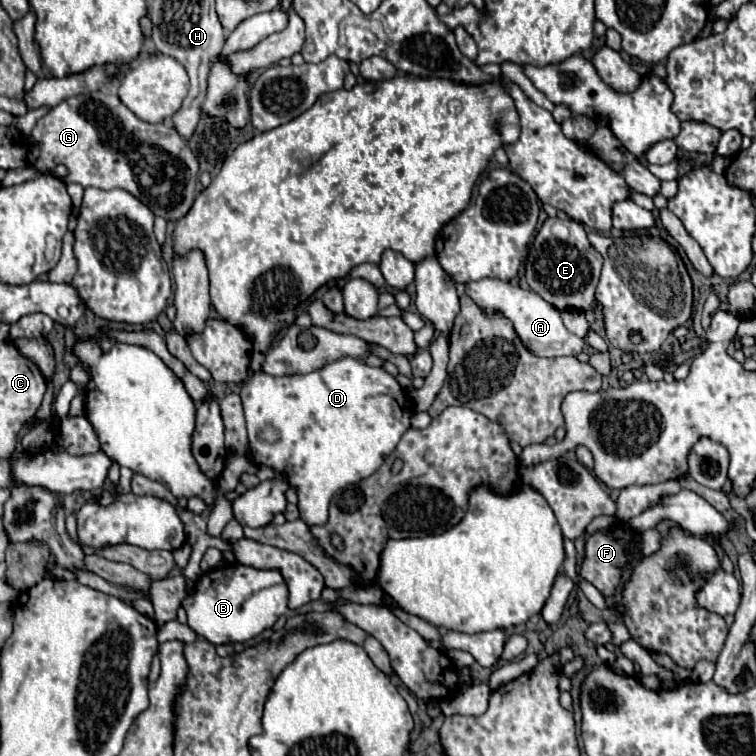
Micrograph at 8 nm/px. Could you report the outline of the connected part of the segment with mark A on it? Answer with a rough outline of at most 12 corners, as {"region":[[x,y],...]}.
{"region":[[502,279],[466,283],[536,357],[580,355],[558,309]]}

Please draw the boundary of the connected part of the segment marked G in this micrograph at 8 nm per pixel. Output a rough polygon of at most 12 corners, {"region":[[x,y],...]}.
{"region":[[86,91],[34,127],[28,159],[180,219],[198,159],[168,123]]}

